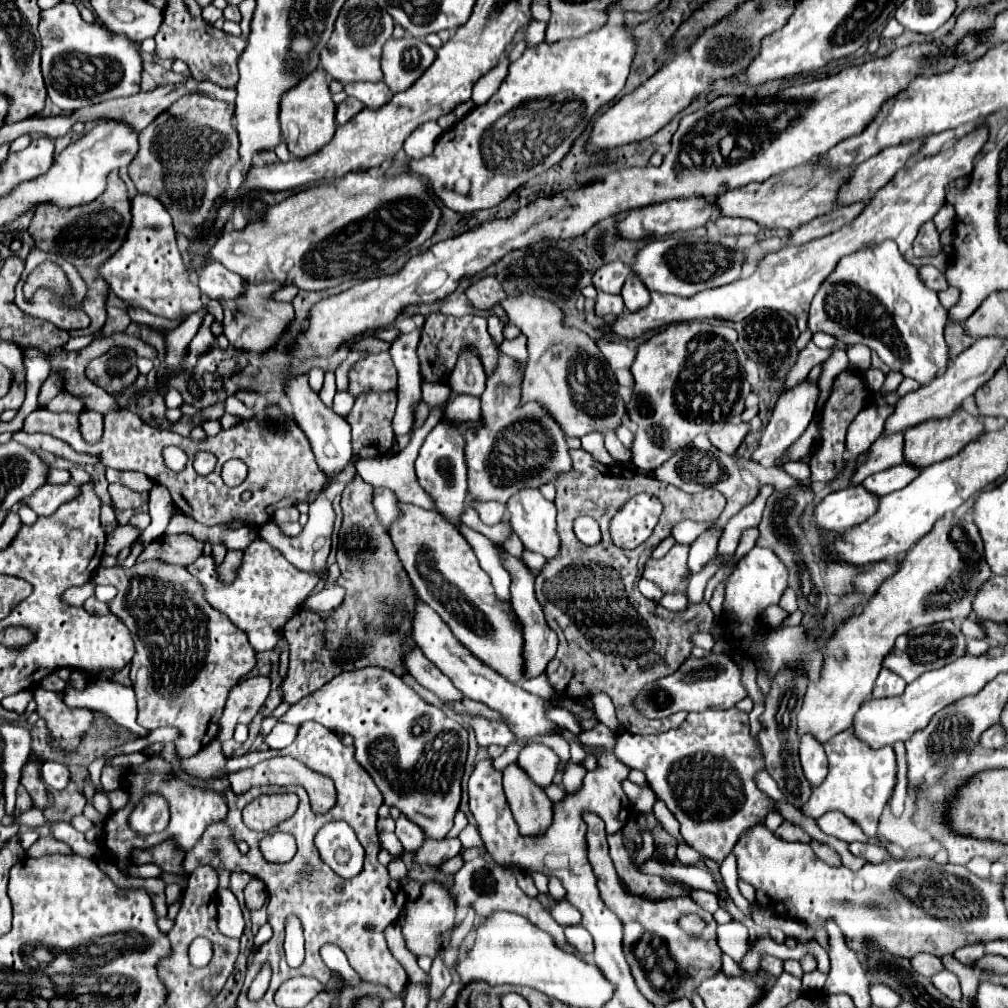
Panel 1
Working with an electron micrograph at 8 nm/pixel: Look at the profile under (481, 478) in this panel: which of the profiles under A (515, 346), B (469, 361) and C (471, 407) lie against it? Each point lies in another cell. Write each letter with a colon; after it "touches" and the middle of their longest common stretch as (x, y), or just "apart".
A: touches (509, 355)
B: touches (485, 384)
C: touches (480, 408)

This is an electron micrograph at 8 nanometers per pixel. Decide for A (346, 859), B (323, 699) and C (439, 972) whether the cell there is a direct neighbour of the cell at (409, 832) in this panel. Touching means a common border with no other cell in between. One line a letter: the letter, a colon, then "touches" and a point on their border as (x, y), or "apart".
A: apart
B: touches (415, 824)
C: apart

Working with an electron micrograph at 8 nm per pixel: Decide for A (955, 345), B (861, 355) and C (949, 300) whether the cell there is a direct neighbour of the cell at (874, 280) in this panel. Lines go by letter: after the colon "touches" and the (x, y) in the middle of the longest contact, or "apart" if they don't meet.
A: touches (945, 338)
B: touches (860, 344)
C: touches (940, 302)

